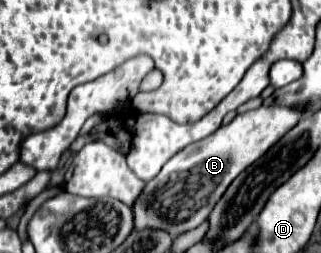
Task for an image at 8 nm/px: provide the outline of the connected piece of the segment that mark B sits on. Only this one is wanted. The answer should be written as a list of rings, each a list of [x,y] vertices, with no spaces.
[[[261,105],[259,109],[247,111],[245,115],[237,115],[231,123],[221,125],[209,137],[181,149],[163,165],[159,175],[145,185],[143,193],[135,201],[135,229],[165,229],[173,237],[177,237],[201,225],[209,217],[225,189],[231,185],[231,181],[261,155],[265,155],[265,151],[273,147],[273,143],[277,143],[277,139],[281,139],[281,135],[285,135],[289,127],[295,127],[301,117],[305,115],[293,111],[293,107]]]

